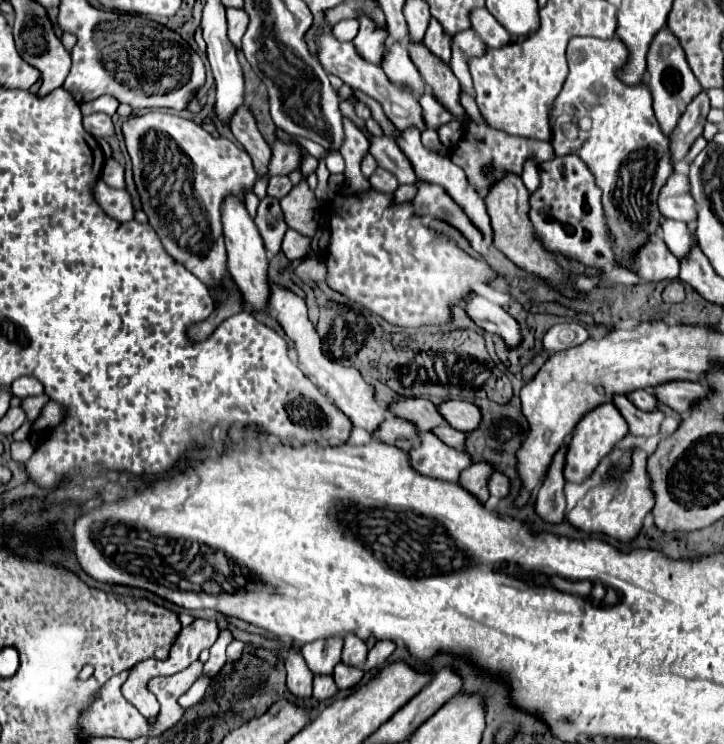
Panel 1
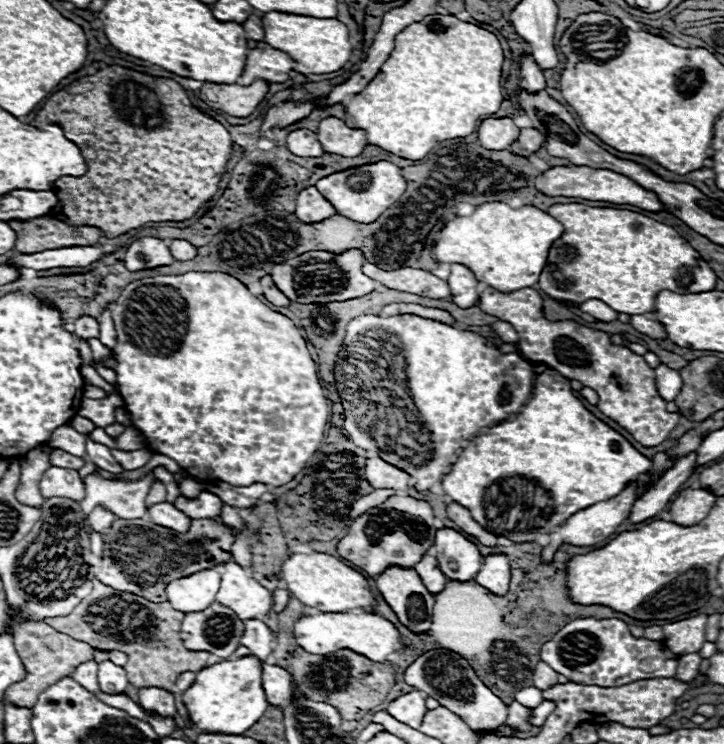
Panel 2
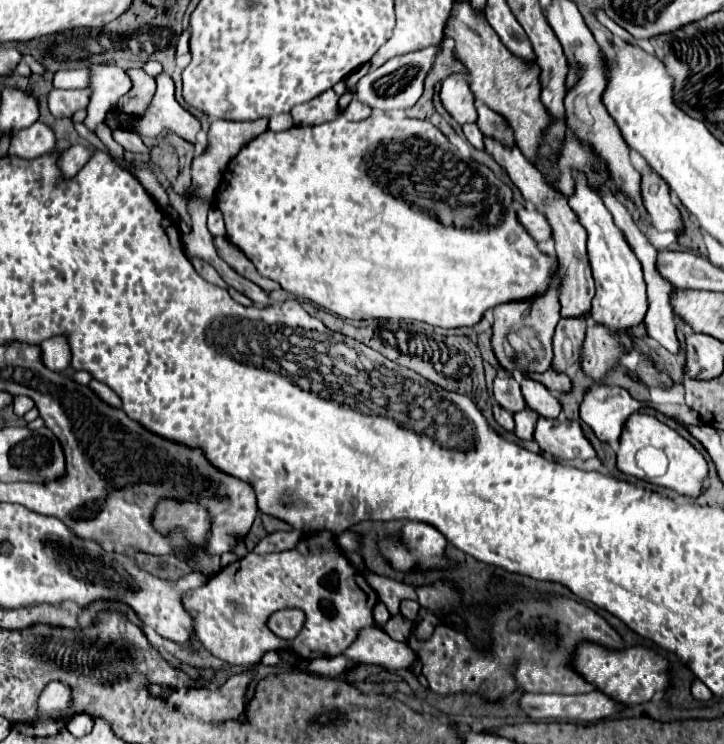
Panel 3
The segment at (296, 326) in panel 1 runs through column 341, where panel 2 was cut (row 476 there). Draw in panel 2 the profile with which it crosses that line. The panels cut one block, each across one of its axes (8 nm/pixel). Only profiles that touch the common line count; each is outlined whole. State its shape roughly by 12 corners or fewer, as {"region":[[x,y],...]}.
{"region":[[368,458],[364,480],[374,488],[408,490],[400,468]]}

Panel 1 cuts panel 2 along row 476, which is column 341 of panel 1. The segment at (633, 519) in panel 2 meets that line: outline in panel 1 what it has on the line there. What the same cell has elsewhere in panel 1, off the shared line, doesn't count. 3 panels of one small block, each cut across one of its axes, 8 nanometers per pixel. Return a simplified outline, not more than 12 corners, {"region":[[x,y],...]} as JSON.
{"region":[[344,662],[334,666],[332,678],[340,690],[354,686],[362,670]]}

